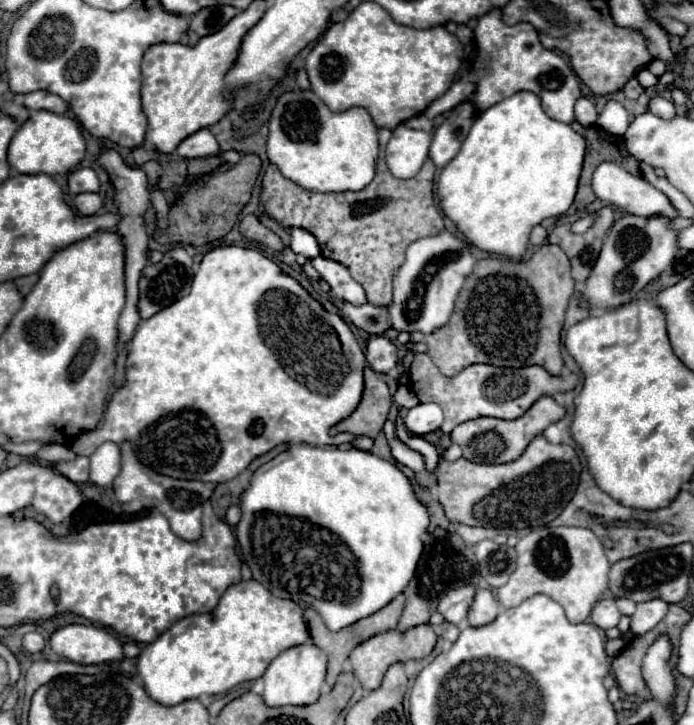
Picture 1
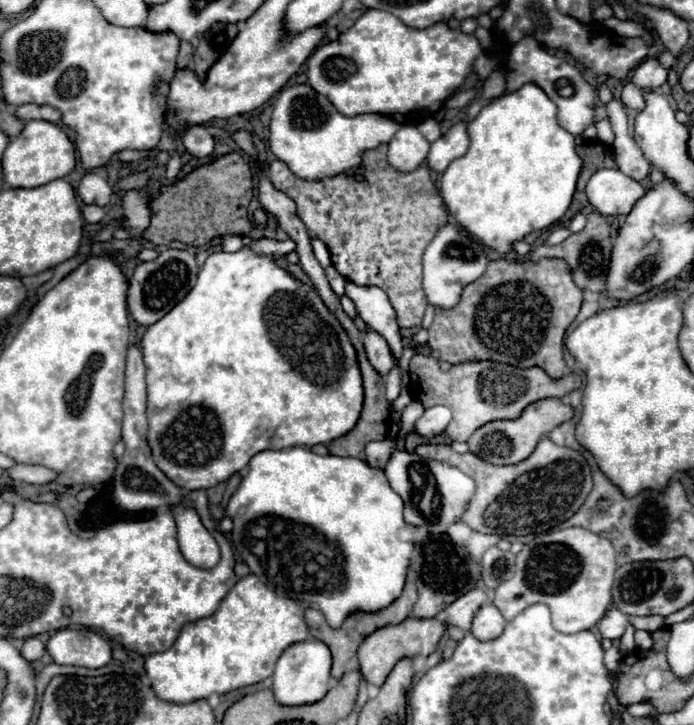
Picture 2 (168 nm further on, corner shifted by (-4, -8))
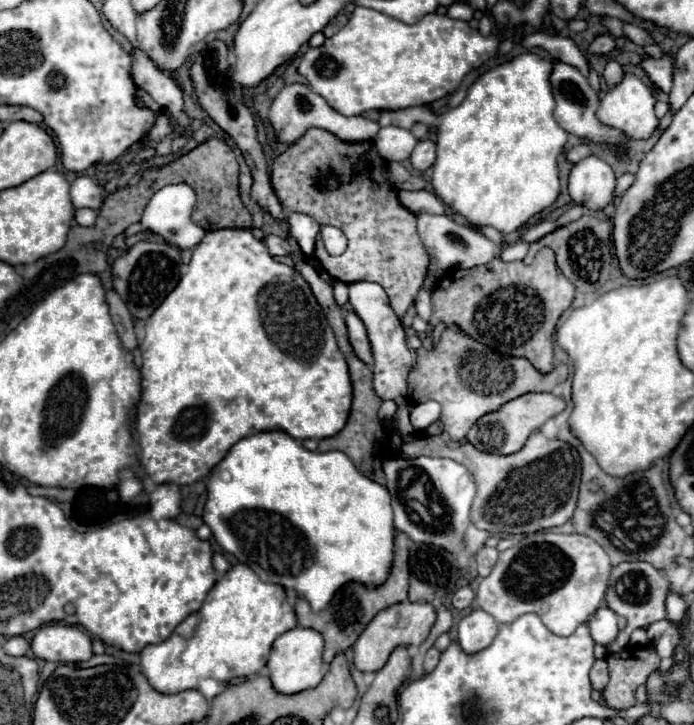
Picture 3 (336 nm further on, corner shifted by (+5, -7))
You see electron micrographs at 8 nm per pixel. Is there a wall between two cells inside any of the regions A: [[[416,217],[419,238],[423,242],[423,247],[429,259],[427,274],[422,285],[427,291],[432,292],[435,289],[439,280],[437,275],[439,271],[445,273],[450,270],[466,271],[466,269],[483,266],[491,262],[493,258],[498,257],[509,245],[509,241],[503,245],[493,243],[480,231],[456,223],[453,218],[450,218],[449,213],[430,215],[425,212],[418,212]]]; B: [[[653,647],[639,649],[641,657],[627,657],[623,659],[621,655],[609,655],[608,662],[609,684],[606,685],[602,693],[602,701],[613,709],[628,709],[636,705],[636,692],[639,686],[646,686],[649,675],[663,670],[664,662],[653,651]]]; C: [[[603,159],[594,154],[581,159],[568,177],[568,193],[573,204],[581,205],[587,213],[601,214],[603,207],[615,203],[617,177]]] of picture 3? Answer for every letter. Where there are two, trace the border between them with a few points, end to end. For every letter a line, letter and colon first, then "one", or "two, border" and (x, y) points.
A: one
B: one
C: one

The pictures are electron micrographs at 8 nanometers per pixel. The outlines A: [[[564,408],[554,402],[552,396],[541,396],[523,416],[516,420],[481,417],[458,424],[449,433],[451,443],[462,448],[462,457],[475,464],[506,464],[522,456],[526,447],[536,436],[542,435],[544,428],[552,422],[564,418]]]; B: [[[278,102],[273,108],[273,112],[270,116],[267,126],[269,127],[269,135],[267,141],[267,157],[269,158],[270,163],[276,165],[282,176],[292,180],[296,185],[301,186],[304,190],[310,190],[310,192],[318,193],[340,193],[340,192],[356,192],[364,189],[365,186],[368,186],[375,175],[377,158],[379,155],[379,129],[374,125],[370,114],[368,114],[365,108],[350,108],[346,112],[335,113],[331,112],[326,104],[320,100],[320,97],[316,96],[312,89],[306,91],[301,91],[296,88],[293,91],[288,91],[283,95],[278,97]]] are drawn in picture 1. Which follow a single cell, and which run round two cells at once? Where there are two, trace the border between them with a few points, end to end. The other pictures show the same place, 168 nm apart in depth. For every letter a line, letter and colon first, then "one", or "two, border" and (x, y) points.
A: one
B: one

